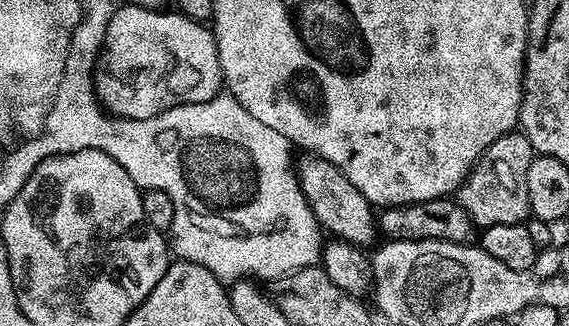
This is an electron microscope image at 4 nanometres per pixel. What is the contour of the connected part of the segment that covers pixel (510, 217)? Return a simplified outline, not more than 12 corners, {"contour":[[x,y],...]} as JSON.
{"contour":[[523,132],[486,147],[458,200],[481,230],[525,224],[534,156]]}

